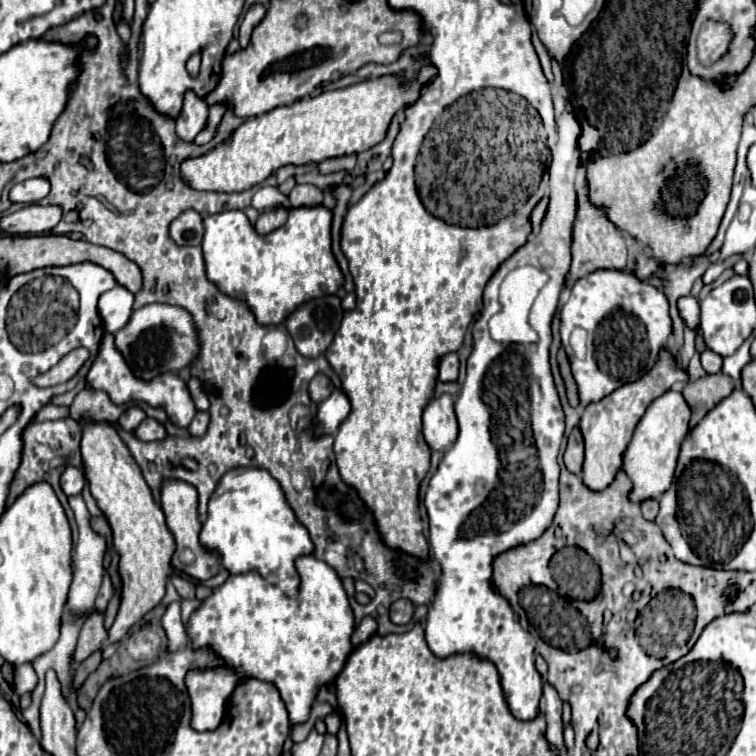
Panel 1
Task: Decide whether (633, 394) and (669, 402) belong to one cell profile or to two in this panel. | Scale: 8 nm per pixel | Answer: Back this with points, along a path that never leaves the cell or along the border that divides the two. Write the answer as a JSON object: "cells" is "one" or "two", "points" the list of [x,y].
{"cells":"two","points":[[627,449],[633,437],[633,432],[637,424],[639,424],[639,420],[645,415],[651,402],[665,394],[667,390],[675,387]]}

